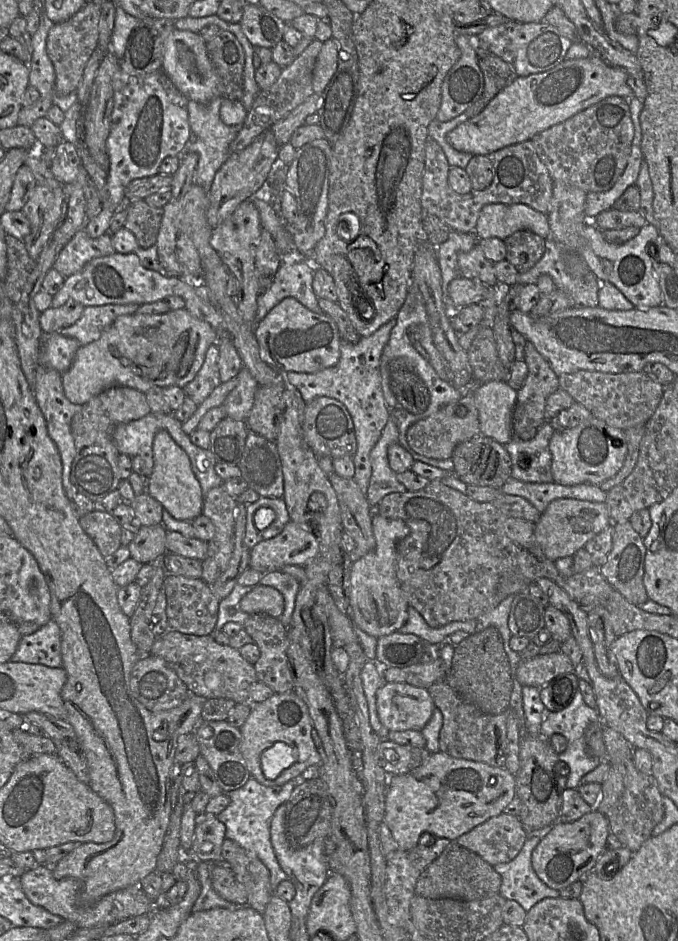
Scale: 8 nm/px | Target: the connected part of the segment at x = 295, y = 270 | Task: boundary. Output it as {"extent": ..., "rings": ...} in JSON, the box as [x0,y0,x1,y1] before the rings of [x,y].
{"extent":[255,262,325,322],"rings":[[[306,262],[283,263],[272,284],[257,300],[258,307],[255,322],[262,320],[273,307],[288,297],[295,298],[314,313],[325,314],[318,305],[318,298],[312,286],[317,268],[319,267]]]}

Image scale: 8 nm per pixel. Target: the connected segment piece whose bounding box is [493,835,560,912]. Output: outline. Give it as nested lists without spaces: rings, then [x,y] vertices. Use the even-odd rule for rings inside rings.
[[[529,835],[512,861],[493,866],[502,879],[498,893],[505,900],[518,902],[526,912],[543,899],[560,896],[560,891],[544,884],[532,867],[532,852],[539,842],[540,837]]]

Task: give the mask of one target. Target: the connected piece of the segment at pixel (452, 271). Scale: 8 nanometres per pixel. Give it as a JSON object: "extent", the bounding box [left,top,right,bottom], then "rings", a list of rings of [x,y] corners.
{"extent":[434,230,479,300],"rings":[[[451,230],[448,239],[434,245],[435,257],[441,270],[442,290],[448,300],[448,285],[459,274],[458,257],[461,253],[468,252],[479,243],[475,233],[461,233]]]}

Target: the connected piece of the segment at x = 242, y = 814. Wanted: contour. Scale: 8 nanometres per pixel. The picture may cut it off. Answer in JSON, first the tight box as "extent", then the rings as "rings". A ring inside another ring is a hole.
{"extent":[216,777,306,893],"rings":[[[251,777],[241,788],[231,792],[224,792],[229,797],[230,803],[222,812],[216,815],[217,819],[226,827],[226,839],[238,843],[249,854],[257,857],[268,868],[273,893],[279,883],[288,880],[288,876],[279,865],[271,844],[271,819],[276,809],[289,799],[293,789],[305,780],[306,779],[293,779],[281,786],[268,787],[260,784]]]}

